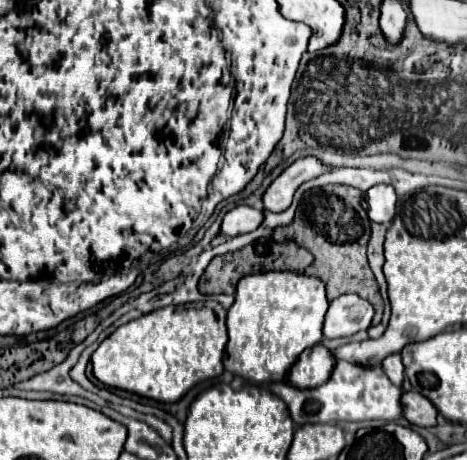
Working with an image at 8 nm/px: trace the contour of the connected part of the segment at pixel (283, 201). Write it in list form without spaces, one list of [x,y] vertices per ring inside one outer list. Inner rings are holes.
[[[306,155],[296,159],[290,167],[286,167],[266,189],[262,201],[264,201],[264,209],[280,213],[286,211],[290,207],[290,199],[294,197],[296,189],[310,179],[320,177],[322,173],[330,173],[336,167],[322,163],[318,157],[314,155]]]

